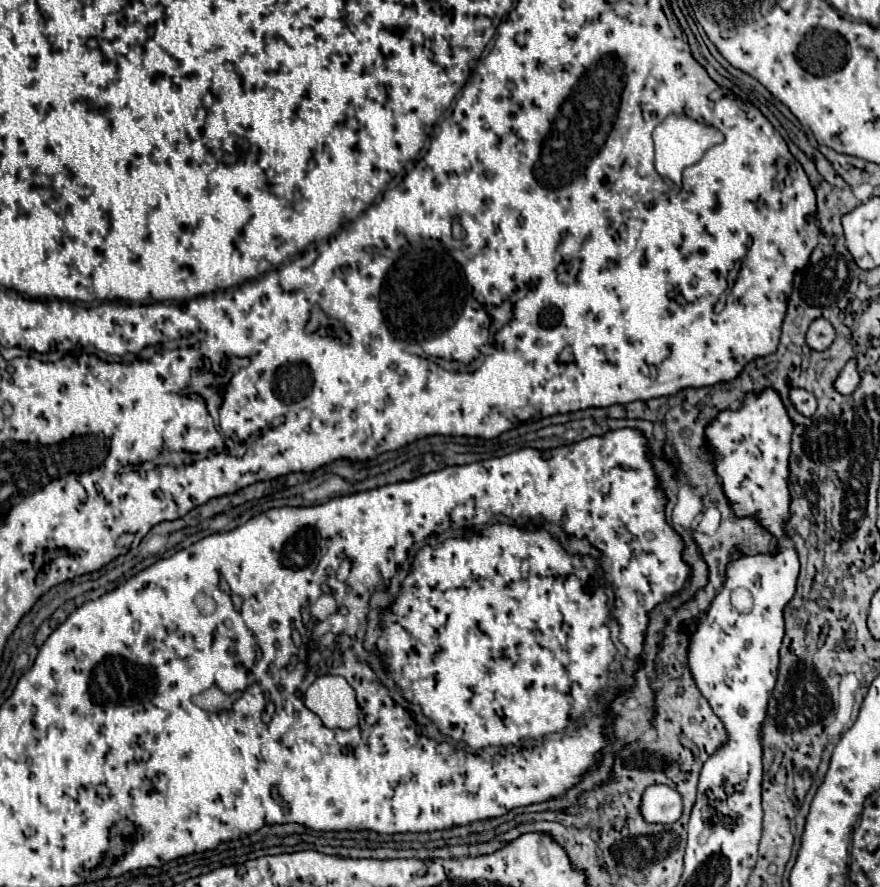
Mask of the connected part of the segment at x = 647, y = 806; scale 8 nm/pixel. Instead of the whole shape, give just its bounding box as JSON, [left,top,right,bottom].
[640,786,682,824]

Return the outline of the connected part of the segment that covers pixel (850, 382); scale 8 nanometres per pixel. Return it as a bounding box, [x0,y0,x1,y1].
[834,358,860,396]

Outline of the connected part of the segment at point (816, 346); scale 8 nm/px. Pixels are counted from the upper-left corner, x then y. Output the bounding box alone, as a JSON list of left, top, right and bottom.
[806,318,836,352]

